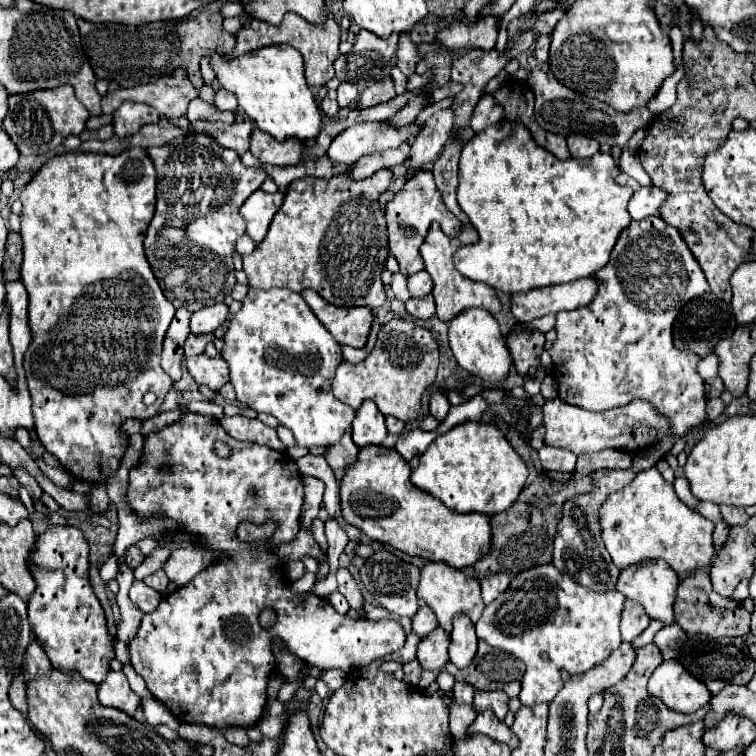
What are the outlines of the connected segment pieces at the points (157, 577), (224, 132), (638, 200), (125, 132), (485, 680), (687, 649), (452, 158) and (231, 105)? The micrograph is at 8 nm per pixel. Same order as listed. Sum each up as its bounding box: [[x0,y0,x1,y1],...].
[[143,571,169,595],[203,123,251,151],[617,173,667,219],[113,103,159,139],[443,641,523,697],[653,623,753,695],[433,139,469,223],[215,89,237,111]]

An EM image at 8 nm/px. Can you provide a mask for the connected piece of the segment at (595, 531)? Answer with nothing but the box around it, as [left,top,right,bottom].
[553,437,677,591]

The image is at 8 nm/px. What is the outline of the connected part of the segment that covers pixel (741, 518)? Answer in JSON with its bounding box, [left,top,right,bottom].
[721,505,749,525]

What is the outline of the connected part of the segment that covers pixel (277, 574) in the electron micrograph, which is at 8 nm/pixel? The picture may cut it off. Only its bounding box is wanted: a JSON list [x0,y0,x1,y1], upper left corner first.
[127,411,405,729]

